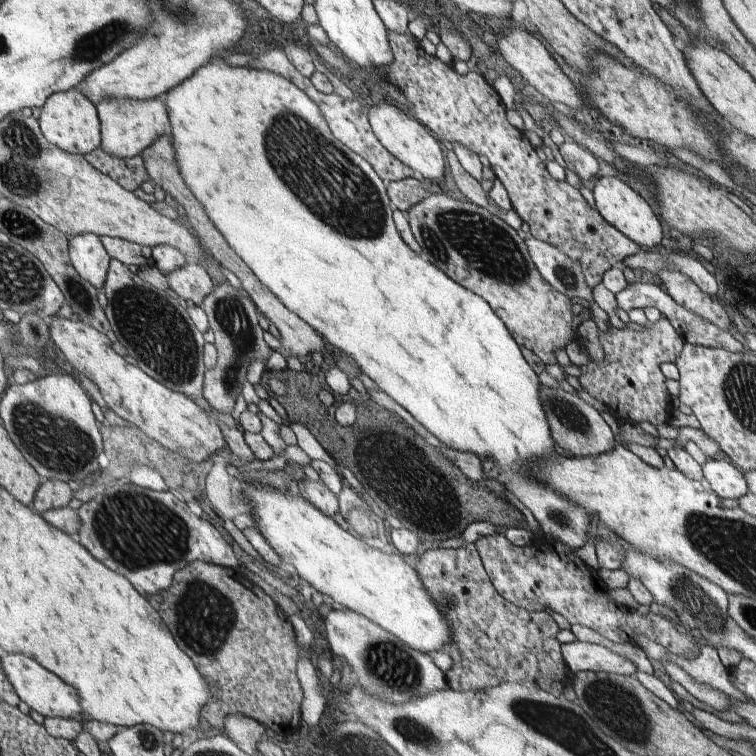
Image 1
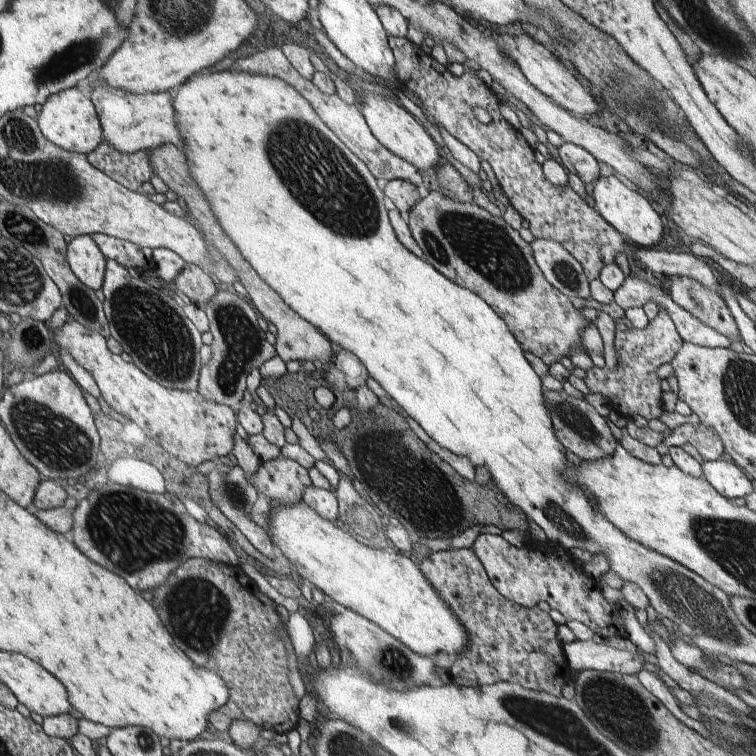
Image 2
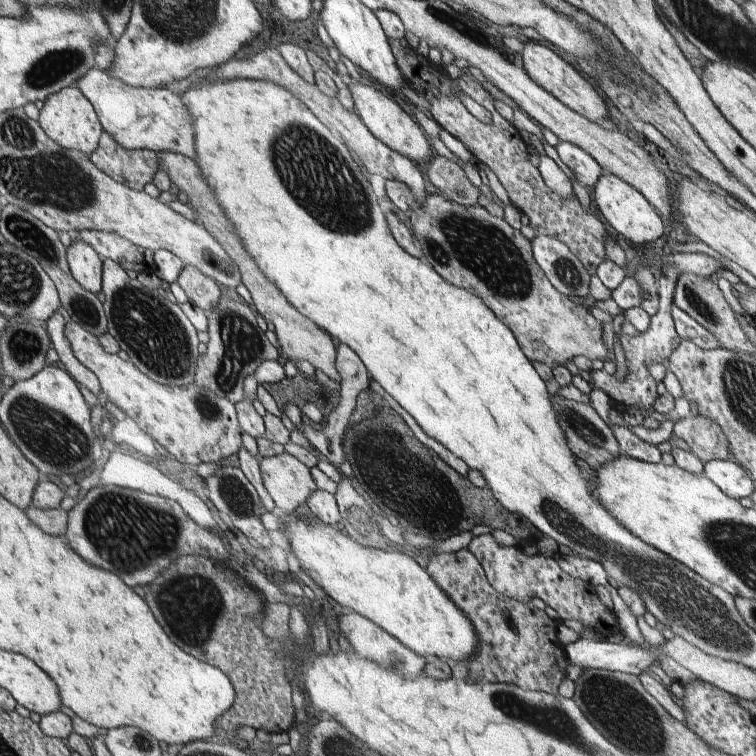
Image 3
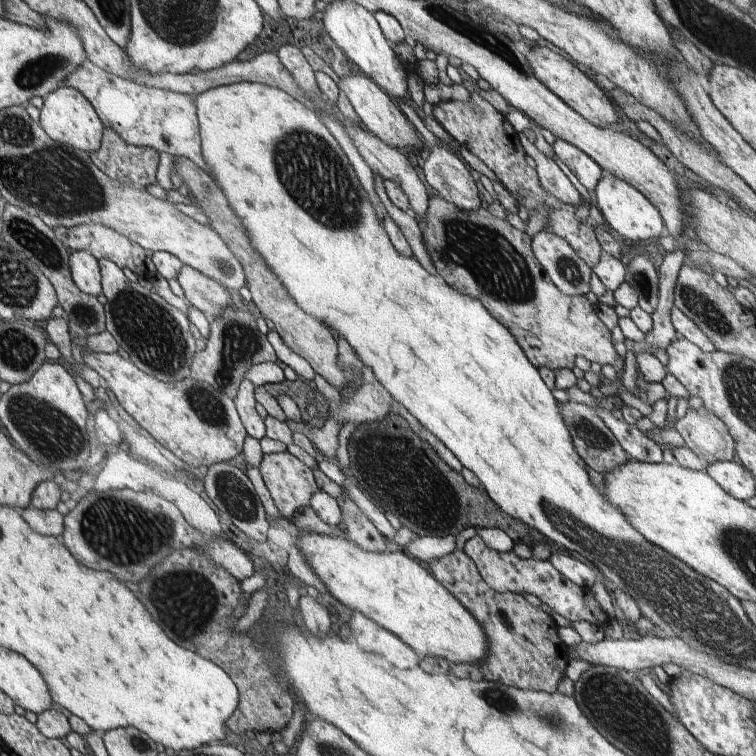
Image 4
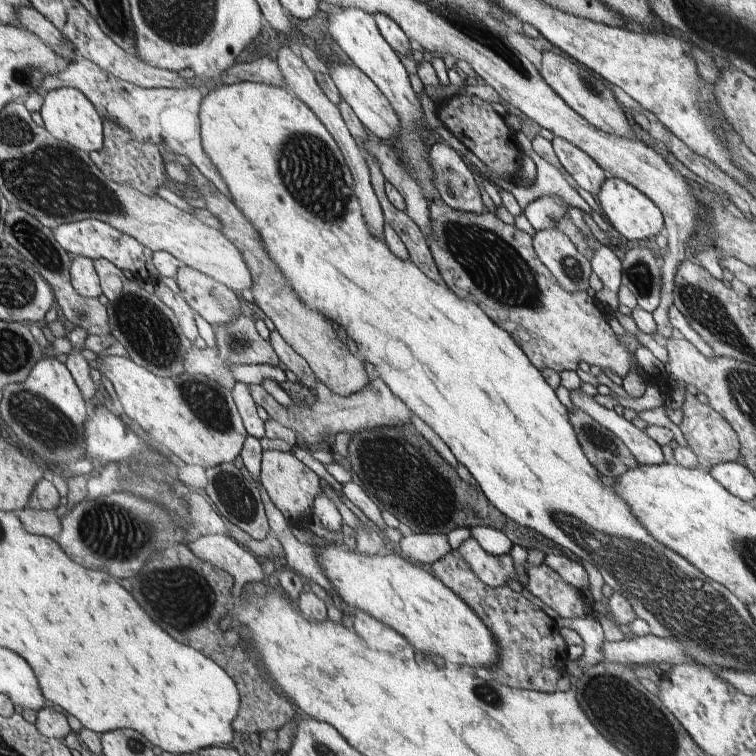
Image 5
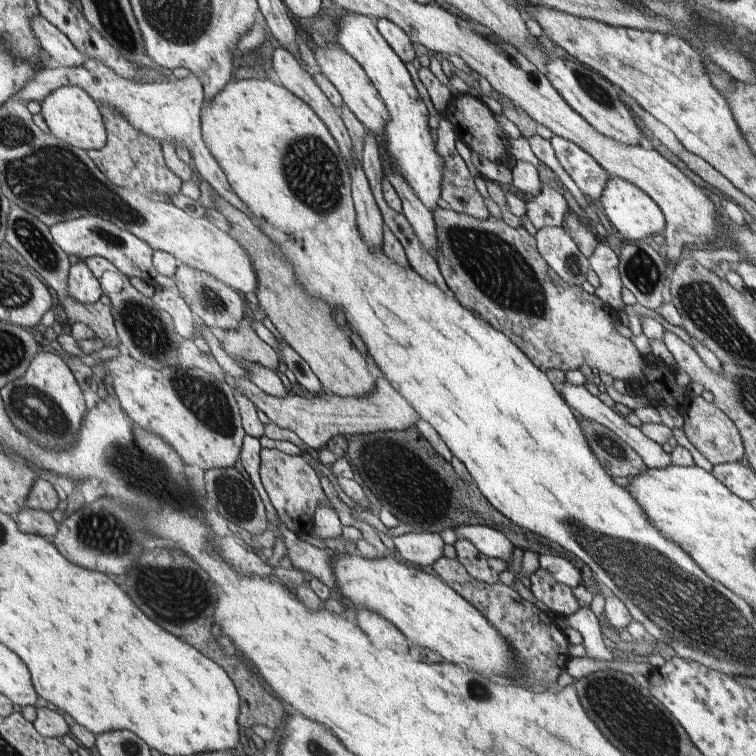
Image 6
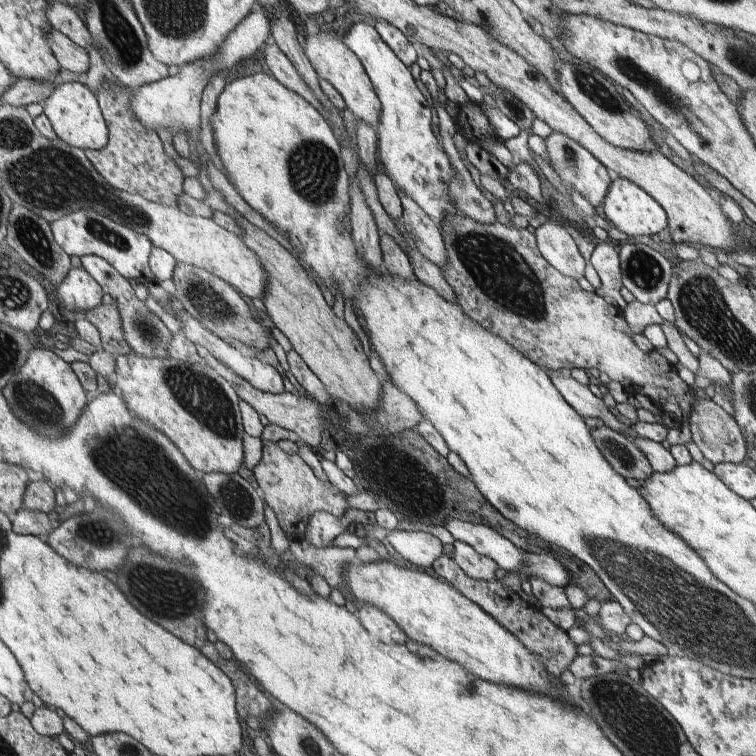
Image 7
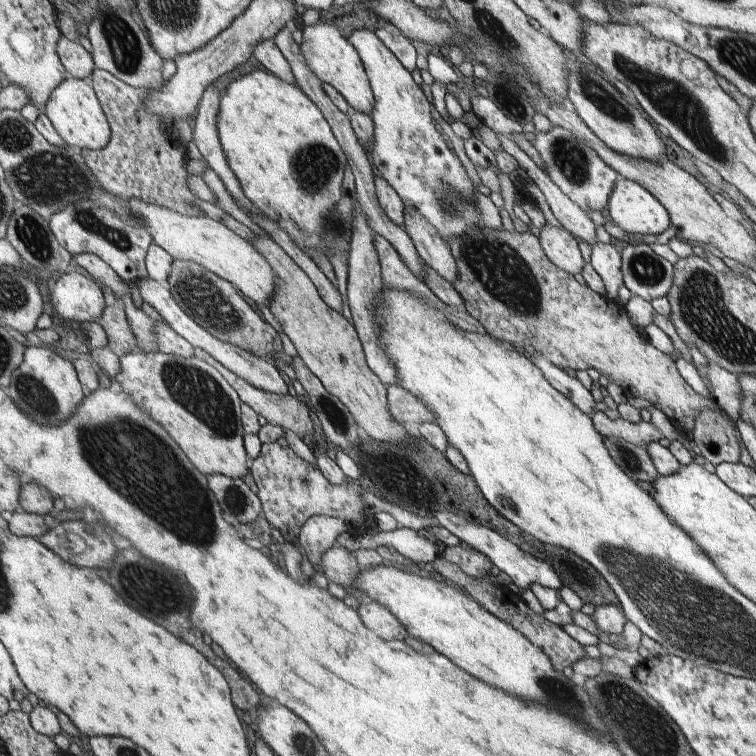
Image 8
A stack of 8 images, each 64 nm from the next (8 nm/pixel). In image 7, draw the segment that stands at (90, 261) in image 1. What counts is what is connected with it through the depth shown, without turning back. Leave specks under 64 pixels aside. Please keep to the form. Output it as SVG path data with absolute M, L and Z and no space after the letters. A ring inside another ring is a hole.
M82 266L71 267L62 284L58 284L56 294L60 306L74 317L82 312L89 312L92 308L100 307L104 296L98 281L94 280L94 277L90 276Z

